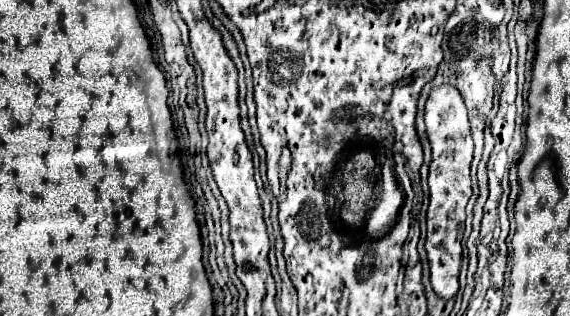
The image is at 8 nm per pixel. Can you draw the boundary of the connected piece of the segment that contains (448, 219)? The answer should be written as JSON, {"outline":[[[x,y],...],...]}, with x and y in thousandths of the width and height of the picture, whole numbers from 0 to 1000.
{"outline":[[[767,272],[756,285],[749,329],[746,329],[747,421],[760,475],[760,513],[753,525],[753,665],[747,680],[749,712],[749,810],[756,842],[756,905],[763,918],[763,937],[770,949],[795,949],[805,918],[805,854],[809,854],[809,759],[816,728],[816,652],[828,617],[826,570],[823,570],[823,525],[830,503],[830,443],[823,424],[823,386],[819,386],[819,342],[812,329],[812,310],[798,272]]]}

